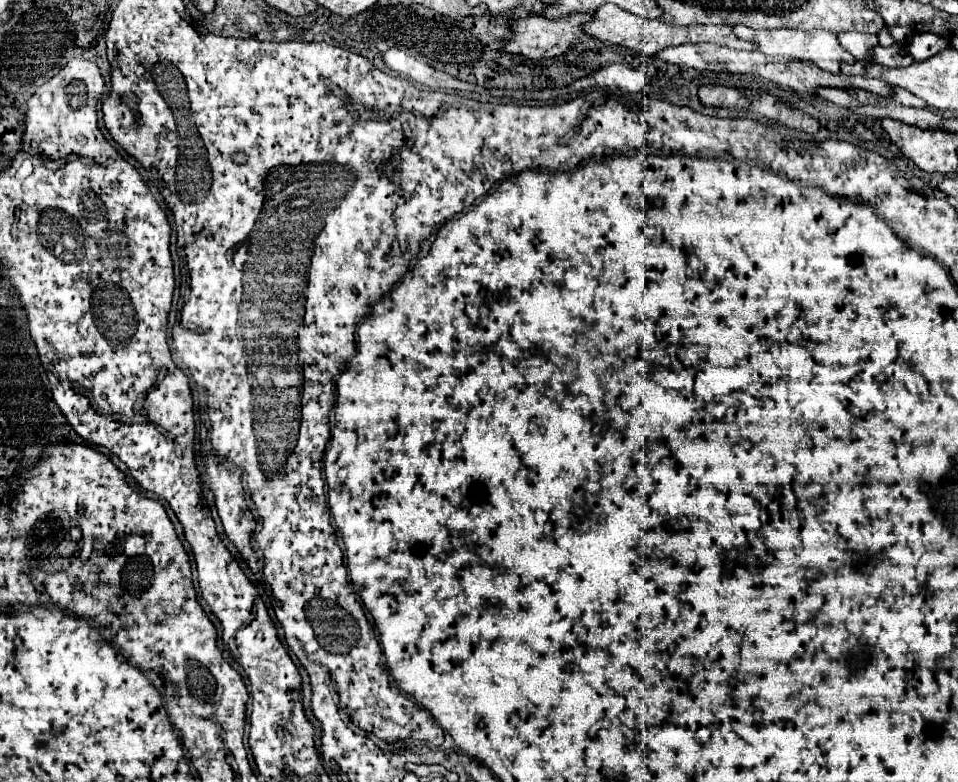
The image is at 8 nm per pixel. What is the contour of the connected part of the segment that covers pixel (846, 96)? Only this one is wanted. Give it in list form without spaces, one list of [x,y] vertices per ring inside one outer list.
[[[817,88],[817,94],[825,100],[835,102],[837,106],[845,106],[845,108],[851,106],[851,102],[853,102],[849,90],[845,90],[845,88]]]

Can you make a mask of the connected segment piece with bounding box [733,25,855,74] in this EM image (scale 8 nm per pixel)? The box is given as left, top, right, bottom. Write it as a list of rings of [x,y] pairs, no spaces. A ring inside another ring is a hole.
[[[735,26],[735,34],[737,38],[744,41],[757,42],[759,48],[763,48],[765,54],[779,54],[779,56],[787,56],[787,58],[797,58],[797,60],[809,60],[813,64],[817,64],[819,68],[831,72],[831,74],[839,74],[839,62],[855,62],[853,56],[843,50],[837,42],[837,34],[833,32],[825,32],[825,30],[815,30],[815,32],[799,32],[799,30],[759,30],[755,32],[755,38],[749,33],[751,28],[746,26]],[[746,30],[747,36],[746,36]],[[751,38],[751,39],[748,39]]]

